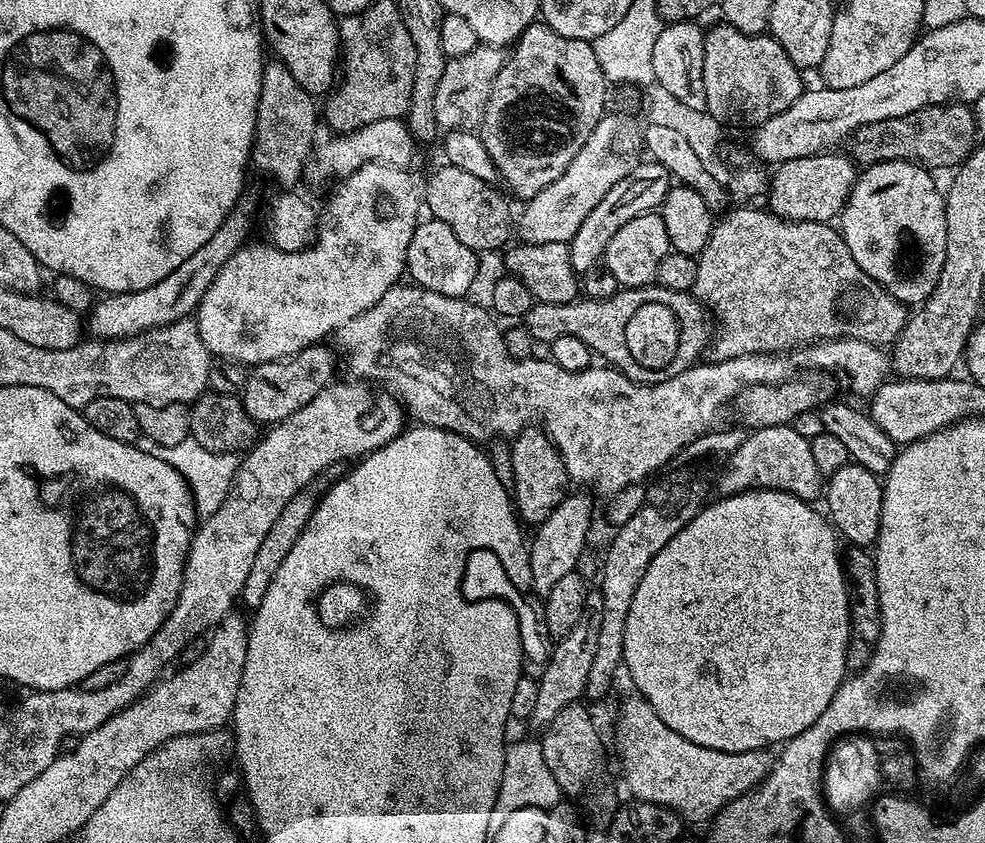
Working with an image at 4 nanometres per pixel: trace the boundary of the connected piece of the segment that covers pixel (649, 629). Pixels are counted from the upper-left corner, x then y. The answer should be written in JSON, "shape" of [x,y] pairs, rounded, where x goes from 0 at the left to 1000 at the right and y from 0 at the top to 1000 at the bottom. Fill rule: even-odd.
{"shape":[[[758,579],[744,588],[731,588],[724,598],[716,597],[705,613],[672,652],[668,652],[664,667],[656,675],[648,701],[640,714],[640,728],[636,728],[636,757],[634,758],[632,791],[638,791],[638,802],[649,824],[655,826],[664,837],[668,852],[680,861],[680,866],[717,885],[721,890],[756,892],[779,888],[780,883],[795,884],[814,866],[826,861],[835,852],[835,842],[843,837],[847,823],[851,823],[859,805],[863,788],[861,759],[866,758],[863,738],[863,694],[855,663],[854,637],[845,625],[840,611],[821,594],[810,591],[793,579]]]}

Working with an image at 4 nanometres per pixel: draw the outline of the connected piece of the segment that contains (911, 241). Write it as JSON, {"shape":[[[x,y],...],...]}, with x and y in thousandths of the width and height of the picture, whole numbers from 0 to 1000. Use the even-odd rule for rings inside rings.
{"shape":[[[909,190],[908,192],[880,196],[870,208],[869,219],[865,222],[865,228],[861,233],[861,241],[858,242],[856,251],[851,257],[851,274],[857,281],[857,286],[867,306],[867,311],[871,311],[871,316],[875,316],[875,320],[879,320],[879,325],[883,325],[883,330],[887,330],[887,335],[891,335],[913,361],[919,363],[933,363],[938,359],[940,353],[944,353],[944,349],[948,349],[948,339],[952,339],[952,330],[956,330],[956,316],[960,311],[959,229],[956,227],[956,223],[953,223],[946,215],[946,209],[947,205],[943,200],[933,195],[925,195],[922,190]]]}

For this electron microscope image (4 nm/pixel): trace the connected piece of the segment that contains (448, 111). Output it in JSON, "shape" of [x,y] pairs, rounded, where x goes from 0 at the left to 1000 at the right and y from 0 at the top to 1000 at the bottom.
{"shape":[[[487,52],[477,59],[477,64],[453,70],[453,83],[449,83],[445,107],[441,107],[441,140],[444,153],[456,157],[477,157],[486,153],[493,121],[497,121],[502,93],[506,93],[513,70],[513,58],[498,52]]]}

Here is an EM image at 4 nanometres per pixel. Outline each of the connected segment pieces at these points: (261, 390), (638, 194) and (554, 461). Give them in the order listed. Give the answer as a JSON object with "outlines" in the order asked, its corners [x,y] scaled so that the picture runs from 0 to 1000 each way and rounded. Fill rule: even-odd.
{"outlines":[[[[328,407],[316,408],[297,422],[285,427],[269,427],[259,433],[253,440],[246,466],[248,485],[253,496],[264,505],[280,503],[284,498],[294,496],[294,491],[307,486],[307,482],[311,482],[311,477],[319,472],[319,467],[323,467],[333,456],[338,454],[338,414],[329,412]]],[[[651,192],[648,197],[644,197],[644,202],[640,202],[640,206],[636,206],[636,211],[627,216],[627,221],[622,221],[619,230],[615,230],[615,235],[611,235],[611,240],[607,240],[607,244],[603,244],[599,254],[595,254],[591,268],[587,268],[587,273],[577,286],[579,316],[582,320],[591,325],[606,317],[619,282],[623,282],[623,278],[627,278],[627,273],[631,273],[631,268],[636,268],[640,259],[648,259],[654,251],[666,251],[674,241],[678,224],[683,222],[683,218],[682,209],[670,195]]],[[[547,505],[530,509],[519,523],[521,555],[522,606],[533,623],[543,624],[558,614],[558,610],[572,595],[578,578],[577,559],[560,521]]]]}

